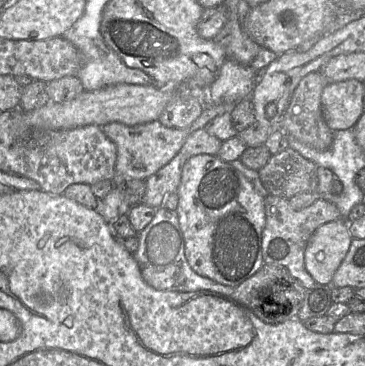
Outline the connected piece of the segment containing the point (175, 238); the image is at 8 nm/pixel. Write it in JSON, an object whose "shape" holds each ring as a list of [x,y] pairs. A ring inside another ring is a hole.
{"shape":[[[163,206],[157,208],[151,222],[138,233],[138,238],[139,245],[133,256],[144,281],[151,287],[161,291],[209,290],[227,296],[233,295],[234,288],[232,286],[223,285],[201,276],[191,268],[185,257],[184,238],[176,210],[169,210]]]}

